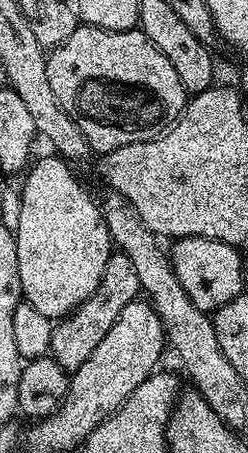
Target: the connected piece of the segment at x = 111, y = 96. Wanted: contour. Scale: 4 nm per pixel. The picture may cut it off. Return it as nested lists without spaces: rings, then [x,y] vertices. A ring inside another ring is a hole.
[[[80,23],[63,44],[48,55],[47,69],[57,102],[61,102],[73,122],[77,122],[88,145],[94,151],[96,148],[99,154],[112,152],[133,142],[154,140],[174,125],[189,99],[181,78],[177,78],[177,70],[173,70],[173,62],[169,62],[169,58],[165,58],[165,54],[161,54],[161,50],[157,50],[157,46],[153,46],[153,42],[149,42],[147,35],[138,27],[128,32],[118,32]]]

